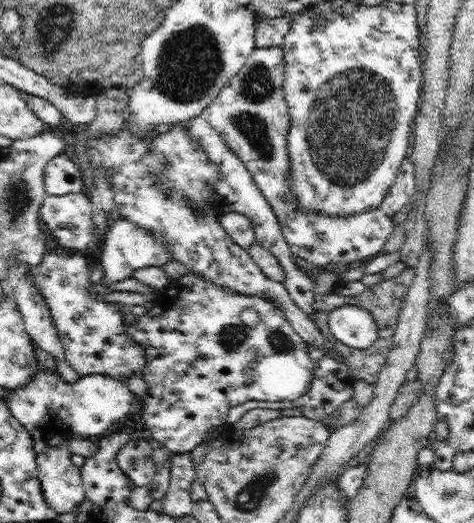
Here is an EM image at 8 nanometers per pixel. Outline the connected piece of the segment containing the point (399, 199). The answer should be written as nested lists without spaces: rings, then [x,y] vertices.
[[[406,157],[399,168],[395,183],[389,189],[385,199],[381,201],[380,208],[392,218],[403,207],[408,205],[409,199],[415,193],[415,166],[410,157]]]

